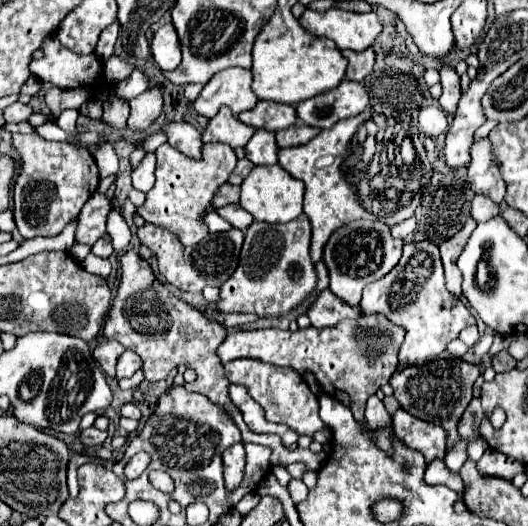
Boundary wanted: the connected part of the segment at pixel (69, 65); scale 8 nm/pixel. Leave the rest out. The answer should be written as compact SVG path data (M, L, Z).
M56 35L42 45L44 57L30 63L30 73L40 81L50 81L60 89L80 89L102 81L104 69L96 55L76 55L60 45Z

